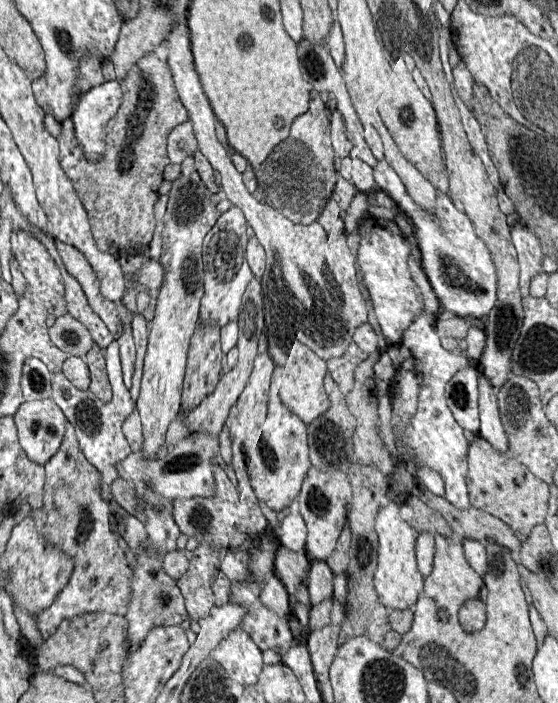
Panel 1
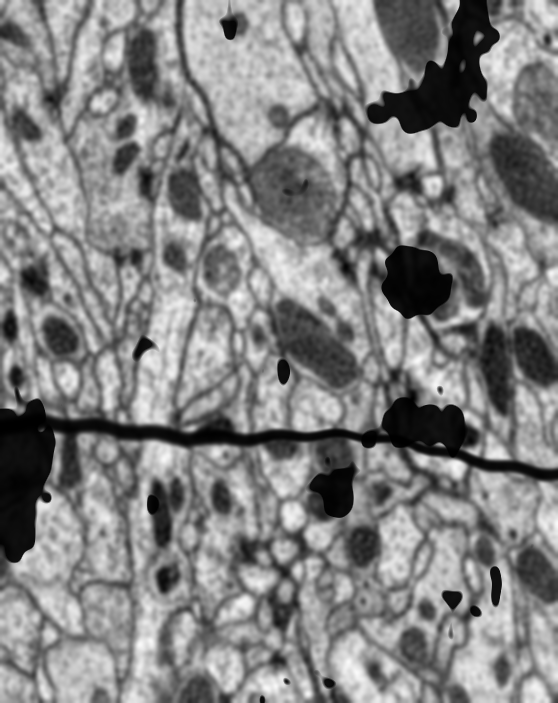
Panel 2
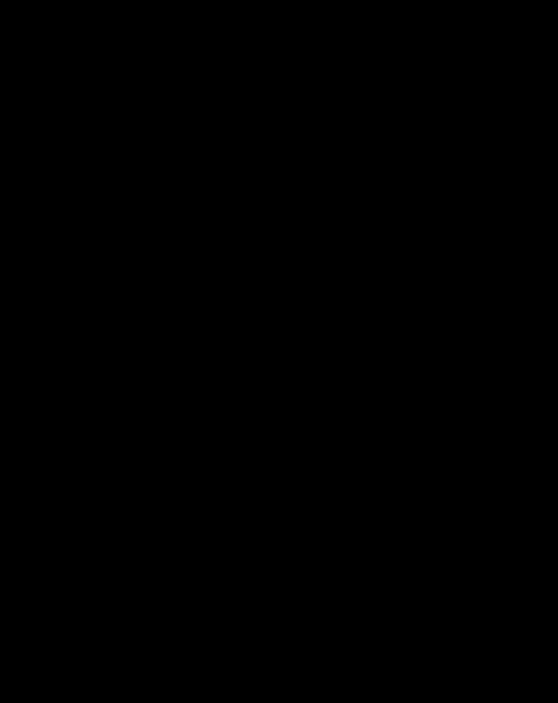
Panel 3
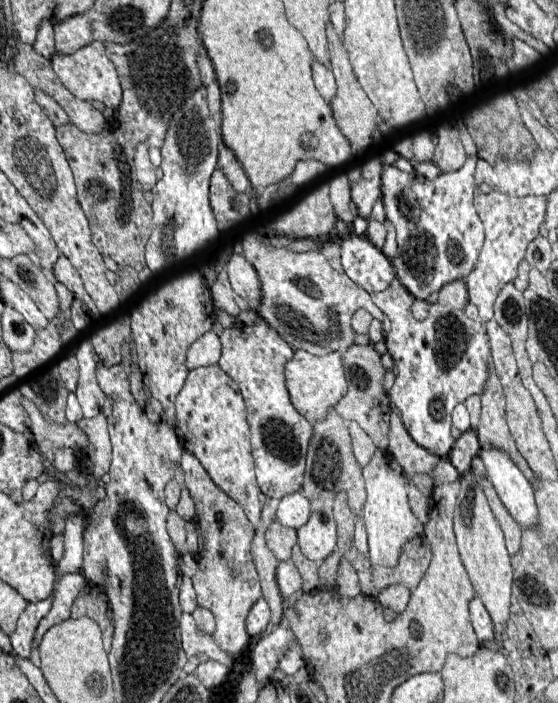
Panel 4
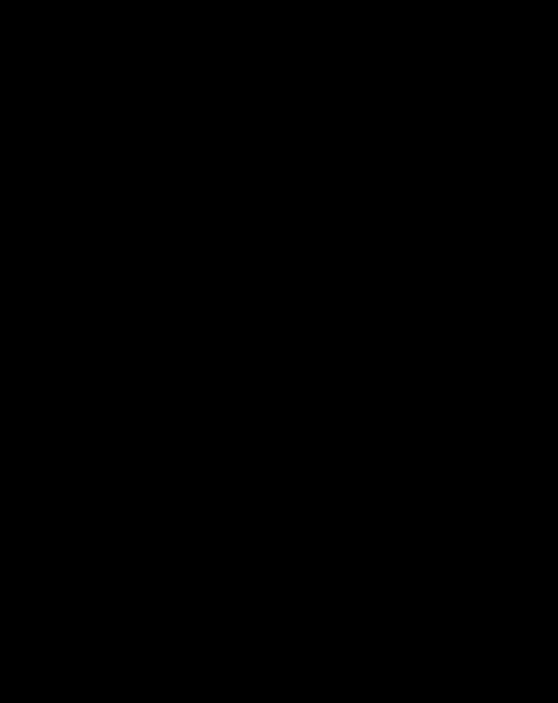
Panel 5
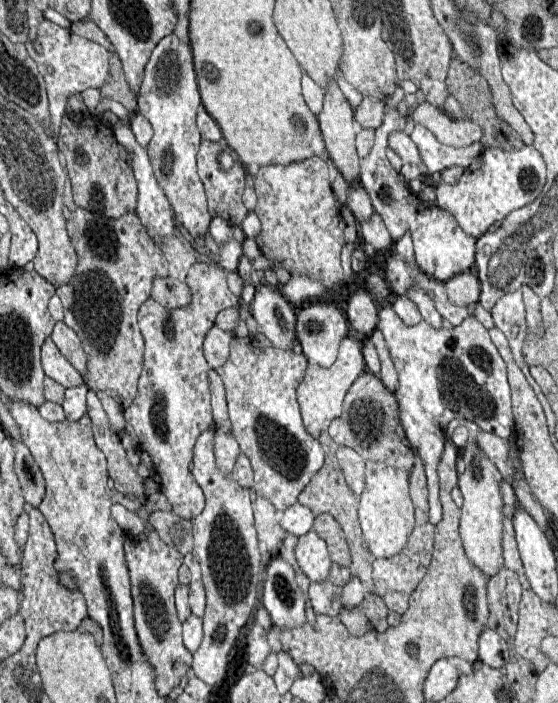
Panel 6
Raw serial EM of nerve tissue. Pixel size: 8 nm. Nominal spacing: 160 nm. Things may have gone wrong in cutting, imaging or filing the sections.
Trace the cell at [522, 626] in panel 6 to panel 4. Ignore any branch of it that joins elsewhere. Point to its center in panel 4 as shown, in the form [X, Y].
[542, 581]

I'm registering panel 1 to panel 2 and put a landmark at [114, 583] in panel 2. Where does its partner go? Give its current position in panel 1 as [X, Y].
[94, 617]

